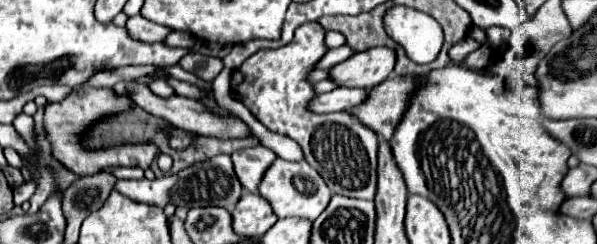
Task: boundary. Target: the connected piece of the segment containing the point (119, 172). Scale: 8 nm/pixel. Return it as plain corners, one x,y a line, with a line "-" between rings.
112,168
110,170
116,178
142,178
144,170
140,168

